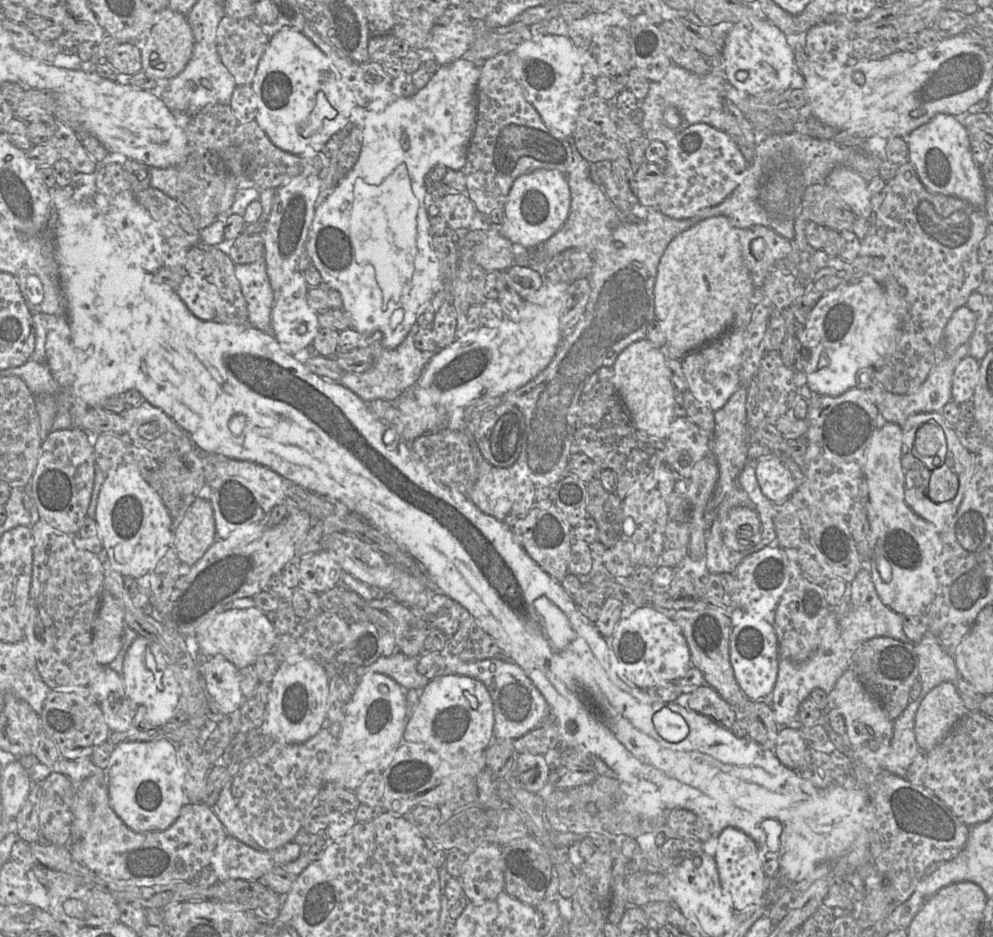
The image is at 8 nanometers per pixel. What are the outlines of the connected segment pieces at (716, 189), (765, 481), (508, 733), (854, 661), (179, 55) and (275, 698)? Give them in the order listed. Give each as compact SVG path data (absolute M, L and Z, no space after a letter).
M697 123L665 143L667 168L664 185L656 195L657 209L674 219L690 218L726 199L742 181L748 162L737 144L724 130Z
M766 455L758 458L754 465L761 491L774 505L781 505L792 496L795 481L780 459Z
M501 657L469 662L458 661L455 673L479 680L488 690L494 710L493 739L520 738L534 729L544 716L548 705L545 697L514 661L506 661Z
M874 637L862 643L851 659L851 669L862 685L882 704L892 720L897 719L910 702L910 690L919 678L915 644L890 637Z
M166 8L163 16L156 13L156 22L141 44L142 70L155 79L172 79L184 70L194 49L194 36L186 15Z
M309 658L287 659L279 664L269 686L266 716L261 727L274 742L302 743L325 727L329 678L321 663Z

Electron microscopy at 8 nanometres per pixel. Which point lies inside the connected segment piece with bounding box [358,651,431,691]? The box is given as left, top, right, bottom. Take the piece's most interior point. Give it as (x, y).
(403, 669)

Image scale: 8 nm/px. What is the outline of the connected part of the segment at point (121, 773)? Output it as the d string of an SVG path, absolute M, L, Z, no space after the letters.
M169 739L117 744L105 773L110 806L131 830L164 831L179 816L183 806L184 775L179 750L171 745Z

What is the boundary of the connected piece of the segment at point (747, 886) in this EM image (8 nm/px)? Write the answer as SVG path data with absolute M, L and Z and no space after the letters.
M731 826L723 829L715 838L714 858L721 886L734 911L743 911L763 901L766 896L763 864L757 843L747 833Z

